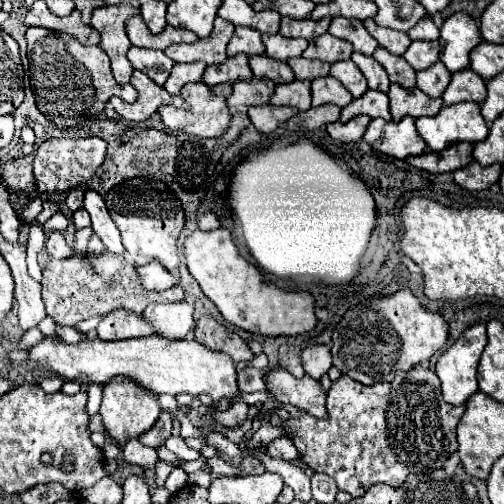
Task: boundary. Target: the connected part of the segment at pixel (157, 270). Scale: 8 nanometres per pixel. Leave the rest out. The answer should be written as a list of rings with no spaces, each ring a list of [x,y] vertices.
[[[156,260],[150,262],[150,264],[146,264],[146,266],[136,268],[136,272],[138,272],[144,288],[148,288],[148,290],[168,290],[168,288],[172,288],[172,286],[178,284],[178,278],[174,274],[170,274]]]

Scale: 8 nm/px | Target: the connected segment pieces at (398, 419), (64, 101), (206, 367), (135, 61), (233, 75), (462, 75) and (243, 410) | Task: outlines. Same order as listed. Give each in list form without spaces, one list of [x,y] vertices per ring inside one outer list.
[[[422,366],[410,372],[396,374],[392,382],[380,382],[374,386],[362,386],[348,376],[340,376],[336,382],[332,382],[332,388],[328,390],[328,414],[324,420],[316,420],[302,410],[296,416],[282,418],[278,424],[274,424],[272,416],[276,410],[262,408],[262,426],[258,432],[254,432],[250,448],[268,446],[276,438],[290,438],[298,448],[300,460],[306,466],[310,466],[314,472],[324,472],[332,476],[342,492],[348,492],[352,498],[360,498],[374,484],[388,484],[396,488],[412,472],[420,474],[442,468],[444,460],[458,450],[456,426],[464,410],[464,406],[450,406],[444,402],[438,376]]]
[[[38,26],[26,30],[26,42],[28,42],[28,60],[30,60],[30,84],[36,98],[36,106],[52,124],[56,124],[56,128],[78,128],[82,120],[98,116],[98,112],[104,110],[104,104],[112,96],[120,96],[124,102],[136,100],[138,92],[132,84],[124,84],[124,86],[116,84],[110,70],[108,54],[100,46],[86,48],[70,34],[54,32],[48,28],[38,28]]]
[[[56,336],[40,340],[36,346],[28,350],[30,366],[46,368],[58,374],[64,380],[82,380],[82,382],[96,382],[106,384],[112,376],[130,376],[144,388],[156,394],[182,394],[188,392],[192,396],[210,394],[214,404],[222,398],[234,400],[240,390],[236,384],[236,370],[234,362],[228,354],[208,350],[196,340],[168,340],[164,336],[150,336],[150,338],[132,338],[132,340],[88,340],[82,338],[76,344],[66,344]]]
[[[136,46],[128,50],[128,60],[136,70],[142,70],[156,84],[164,84],[174,66],[174,62],[162,50],[142,50]]]
[[[240,54],[240,56],[232,56],[228,58],[224,64],[214,64],[208,66],[202,80],[208,86],[216,86],[222,82],[236,82],[236,80],[250,80],[252,78],[252,70],[248,66],[248,56]]]
[[[470,68],[454,72],[452,82],[448,84],[448,88],[442,94],[442,100],[448,106],[458,104],[458,102],[466,102],[466,100],[482,104],[486,100],[486,82]]]
[[[234,402],[230,410],[226,412],[216,412],[214,410],[214,420],[220,424],[220,426],[226,426],[226,428],[236,428],[240,426],[244,420],[246,420],[246,414],[248,414],[248,404],[244,402]]]

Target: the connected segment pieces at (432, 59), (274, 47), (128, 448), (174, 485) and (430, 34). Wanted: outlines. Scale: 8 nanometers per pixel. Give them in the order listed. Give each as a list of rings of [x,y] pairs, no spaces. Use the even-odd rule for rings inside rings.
[[[412,42],[410,48],[404,52],[404,60],[414,70],[426,70],[438,62],[440,44],[438,42]]]
[[[262,34],[262,42],[266,46],[266,56],[282,60],[282,62],[302,56],[302,52],[308,46],[308,40],[304,38],[284,38],[280,34],[274,34],[274,36]]]
[[[134,438],[134,440],[128,440],[128,442],[124,444],[124,460],[126,460],[126,462],[144,466],[144,468],[148,468],[148,470],[154,470],[154,462],[150,462],[150,452],[156,452],[156,450],[140,444],[136,438]]]
[[[174,468],[165,482],[165,487],[174,495],[178,490],[184,488],[187,480],[188,474],[184,470]]]
[[[424,16],[414,28],[408,30],[408,36],[412,40],[438,40],[440,30],[436,28],[436,24],[432,22],[430,16]]]

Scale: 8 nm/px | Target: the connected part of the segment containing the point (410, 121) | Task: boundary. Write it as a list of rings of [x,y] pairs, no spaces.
[[[374,118],[368,124],[364,140],[380,154],[398,160],[422,154],[426,150],[424,140],[416,132],[414,118],[404,118],[400,122],[386,122],[382,118]]]

